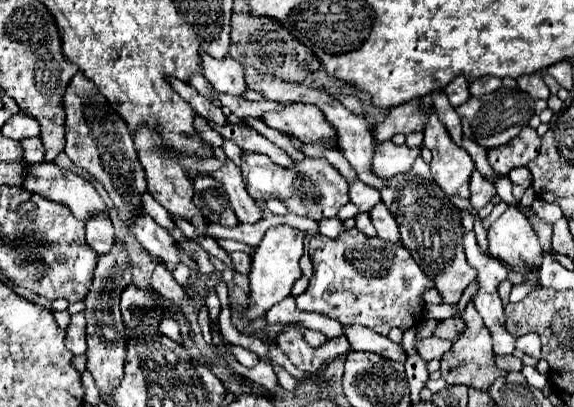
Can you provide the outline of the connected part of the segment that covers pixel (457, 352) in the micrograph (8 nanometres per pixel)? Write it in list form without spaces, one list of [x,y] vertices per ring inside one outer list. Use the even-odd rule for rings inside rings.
[[[469,302],[463,314],[463,320],[467,324],[467,330],[461,334],[461,338],[455,342],[455,346],[441,358],[441,376],[449,384],[467,384],[479,390],[487,390],[489,384],[501,376],[501,370],[495,366],[495,354],[491,348],[491,334],[487,332],[479,312],[475,306]]]

